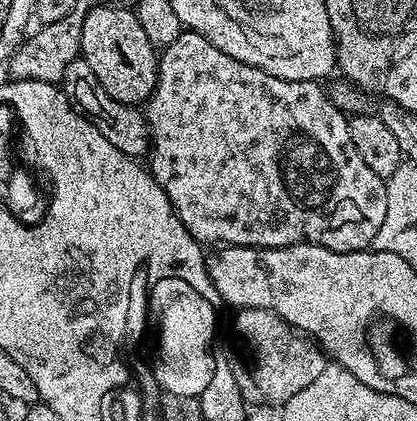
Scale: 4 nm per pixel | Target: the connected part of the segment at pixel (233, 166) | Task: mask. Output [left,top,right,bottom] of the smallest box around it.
[147,30,389,252]

